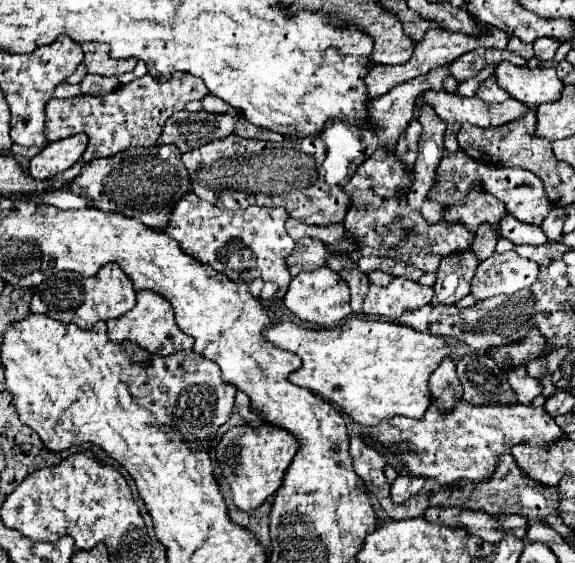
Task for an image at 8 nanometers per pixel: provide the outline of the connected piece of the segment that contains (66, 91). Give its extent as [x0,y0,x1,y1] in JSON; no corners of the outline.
[53,83,81,99]

